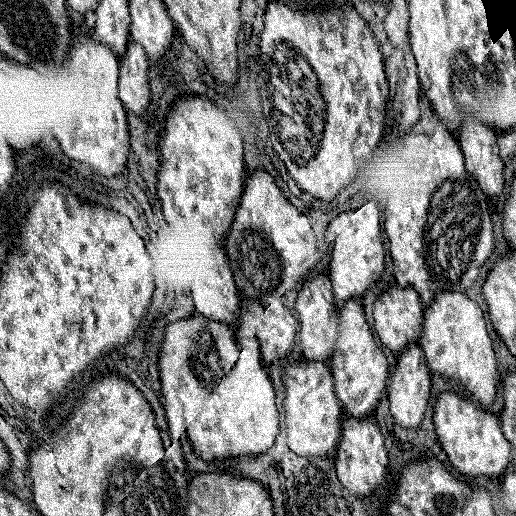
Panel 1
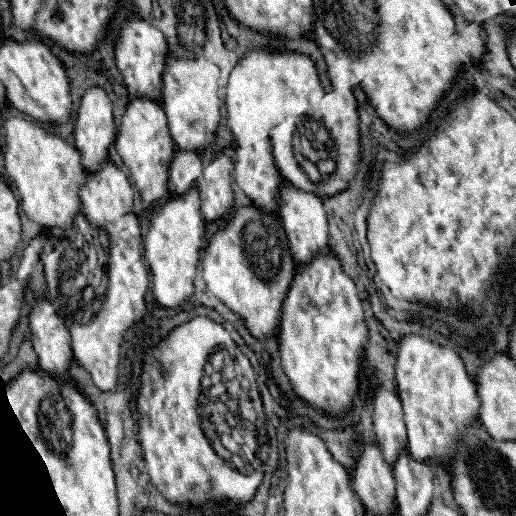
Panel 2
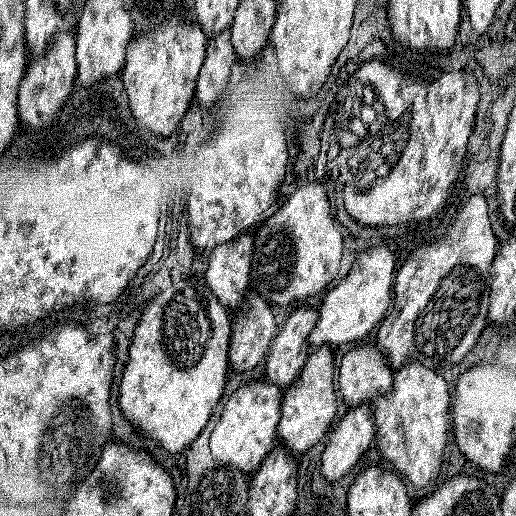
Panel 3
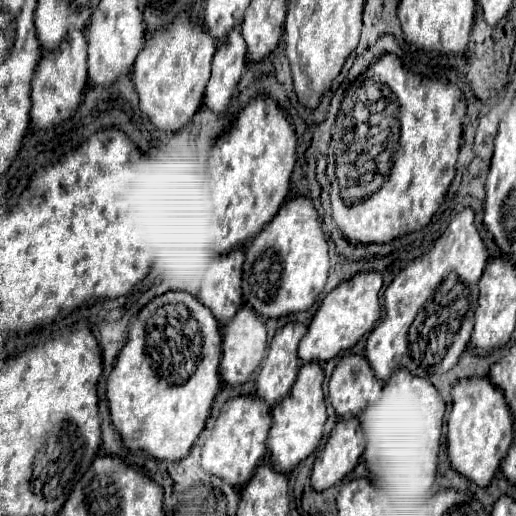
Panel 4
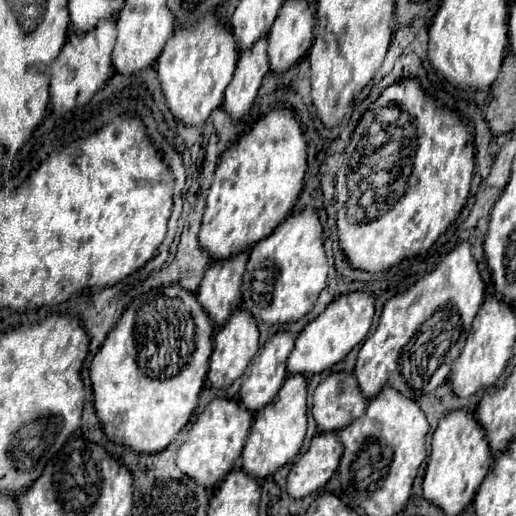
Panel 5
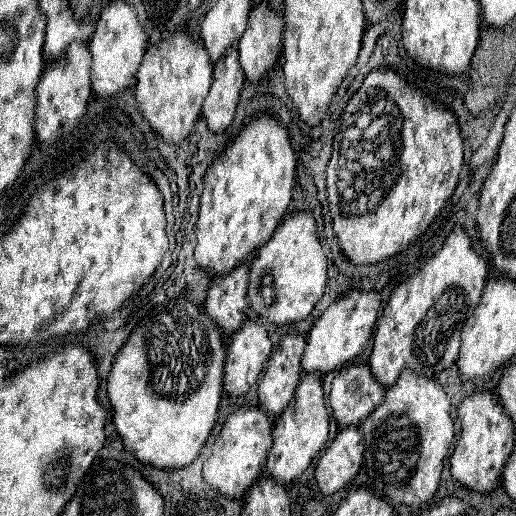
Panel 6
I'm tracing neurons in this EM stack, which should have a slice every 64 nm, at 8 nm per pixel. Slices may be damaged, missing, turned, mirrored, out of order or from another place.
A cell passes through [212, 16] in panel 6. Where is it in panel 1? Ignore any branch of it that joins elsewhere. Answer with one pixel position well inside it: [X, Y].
[113, 19]

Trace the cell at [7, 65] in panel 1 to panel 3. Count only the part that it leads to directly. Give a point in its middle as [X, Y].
[106, 29]

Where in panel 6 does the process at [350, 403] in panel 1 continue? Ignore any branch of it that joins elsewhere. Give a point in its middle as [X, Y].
[301, 432]

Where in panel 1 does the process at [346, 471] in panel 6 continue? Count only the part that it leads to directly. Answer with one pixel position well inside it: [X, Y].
[409, 391]

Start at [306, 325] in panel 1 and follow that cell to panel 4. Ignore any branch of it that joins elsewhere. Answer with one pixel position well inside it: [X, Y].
[275, 381]

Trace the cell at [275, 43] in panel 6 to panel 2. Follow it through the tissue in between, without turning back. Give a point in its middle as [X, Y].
[373, 483]

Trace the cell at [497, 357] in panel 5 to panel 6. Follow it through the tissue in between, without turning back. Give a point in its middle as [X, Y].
[492, 336]

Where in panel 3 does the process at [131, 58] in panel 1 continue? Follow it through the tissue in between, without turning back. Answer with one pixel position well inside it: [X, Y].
[220, 59]

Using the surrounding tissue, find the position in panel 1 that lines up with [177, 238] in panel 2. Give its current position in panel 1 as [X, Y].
[359, 265]

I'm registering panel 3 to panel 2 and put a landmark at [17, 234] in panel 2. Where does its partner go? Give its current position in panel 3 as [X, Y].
[461, 375]

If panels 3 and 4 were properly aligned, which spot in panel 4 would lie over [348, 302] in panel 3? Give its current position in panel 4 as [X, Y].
[337, 311]

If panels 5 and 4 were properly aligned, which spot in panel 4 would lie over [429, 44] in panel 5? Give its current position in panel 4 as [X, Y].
[401, 25]

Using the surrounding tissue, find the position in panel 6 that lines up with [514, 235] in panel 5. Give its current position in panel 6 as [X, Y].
[509, 204]

